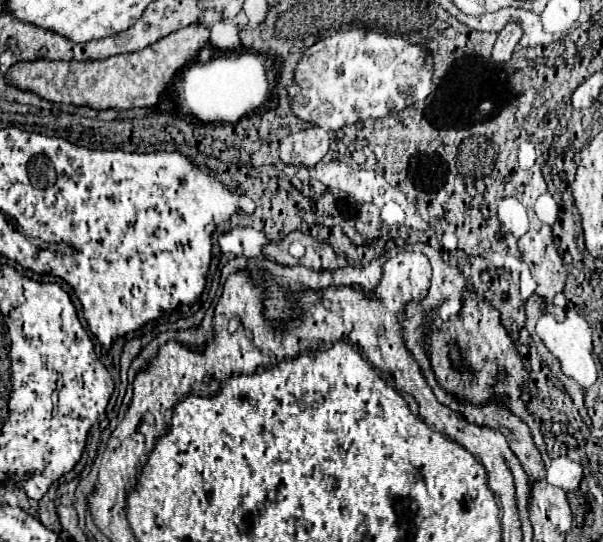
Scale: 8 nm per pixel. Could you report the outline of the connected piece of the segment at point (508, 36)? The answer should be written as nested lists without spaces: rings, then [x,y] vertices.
[[[519,22],[505,24],[505,28],[497,34],[497,42],[493,46],[493,60],[495,62],[507,62],[513,56],[521,36],[523,36],[523,28]]]

